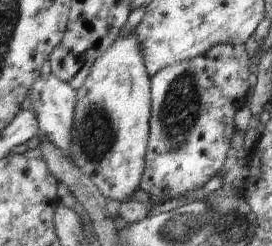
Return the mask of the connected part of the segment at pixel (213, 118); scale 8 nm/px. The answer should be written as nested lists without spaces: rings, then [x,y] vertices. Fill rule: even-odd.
[[[239,44],[229,45],[217,45],[214,46],[209,52],[202,54],[201,56],[181,61],[170,67],[162,68],[157,74],[154,74],[150,78],[150,133],[148,136],[148,145],[146,148],[145,155],[145,170],[141,177],[139,186],[145,192],[149,192],[151,202],[153,204],[159,204],[166,200],[173,200],[173,198],[183,197],[187,192],[203,188],[213,176],[218,174],[224,167],[225,159],[232,153],[230,140],[233,135],[237,132],[235,129],[235,123],[233,122],[235,112],[240,108],[243,108],[247,104],[247,92],[249,92],[248,78],[250,75],[251,57],[247,54],[245,46]]]

